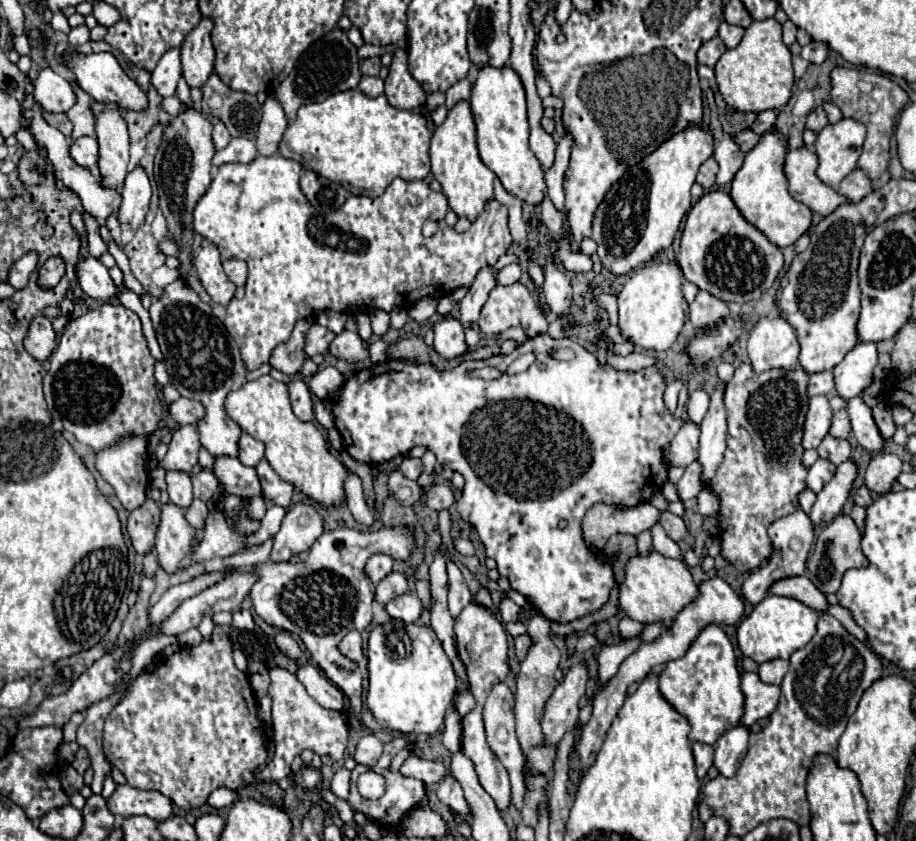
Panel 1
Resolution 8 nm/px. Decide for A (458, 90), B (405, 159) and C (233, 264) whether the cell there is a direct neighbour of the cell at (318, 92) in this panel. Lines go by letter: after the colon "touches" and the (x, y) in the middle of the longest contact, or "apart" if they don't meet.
A: apart
B: touches (322, 100)
C: apart

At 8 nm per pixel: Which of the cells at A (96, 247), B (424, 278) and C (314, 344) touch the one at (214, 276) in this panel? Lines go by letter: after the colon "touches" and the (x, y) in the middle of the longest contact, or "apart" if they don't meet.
A: apart
B: touches (216, 247)
C: apart

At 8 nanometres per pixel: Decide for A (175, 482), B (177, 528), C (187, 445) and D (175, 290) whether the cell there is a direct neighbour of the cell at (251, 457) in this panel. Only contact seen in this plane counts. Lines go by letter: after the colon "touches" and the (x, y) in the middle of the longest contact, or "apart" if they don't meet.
A: apart
B: apart
C: apart
D: touches (237, 443)

